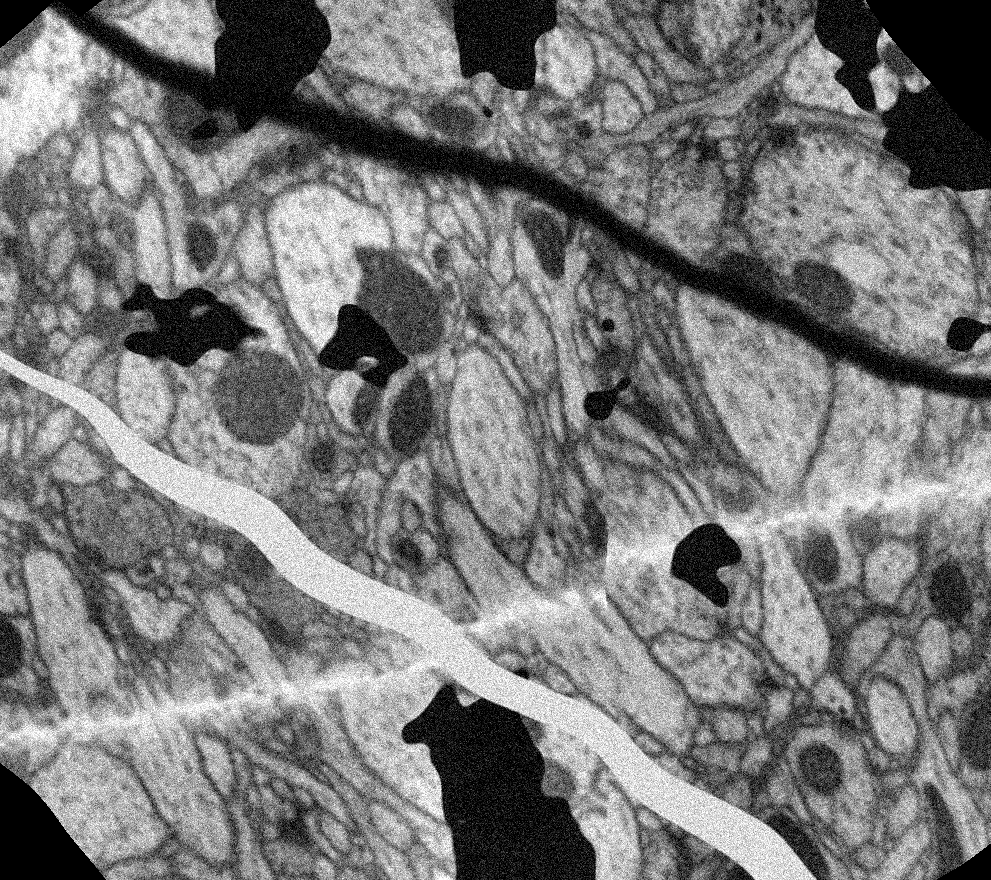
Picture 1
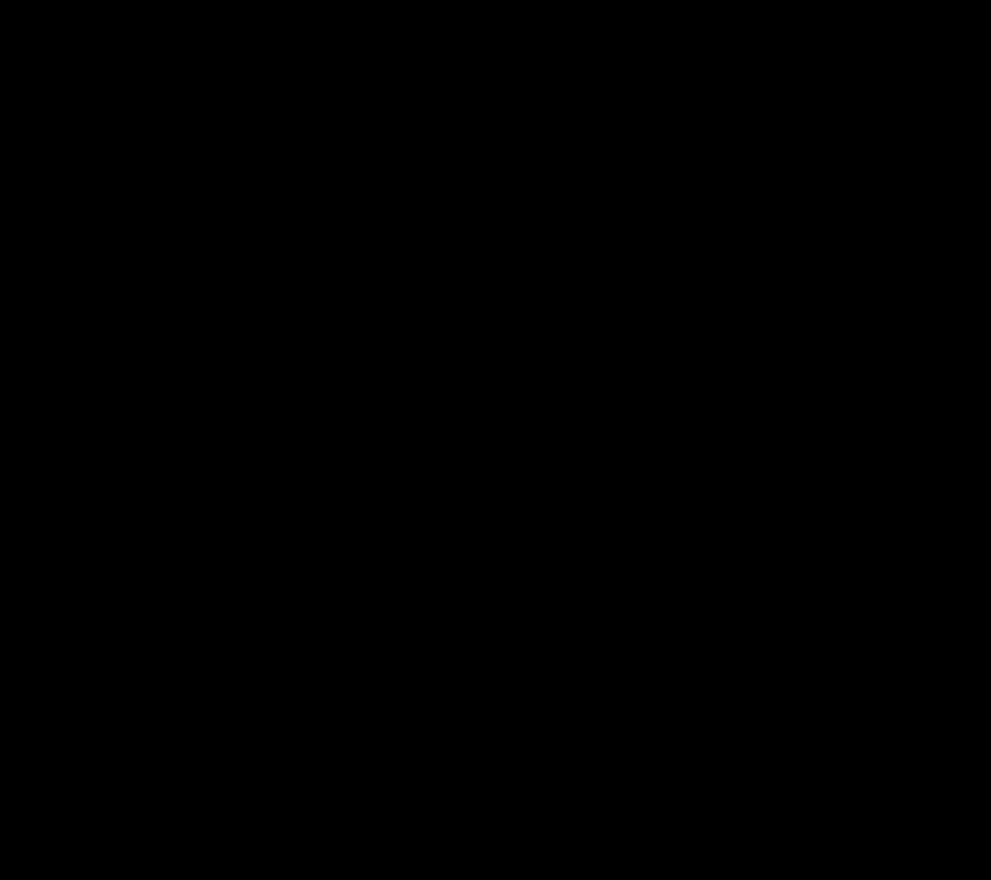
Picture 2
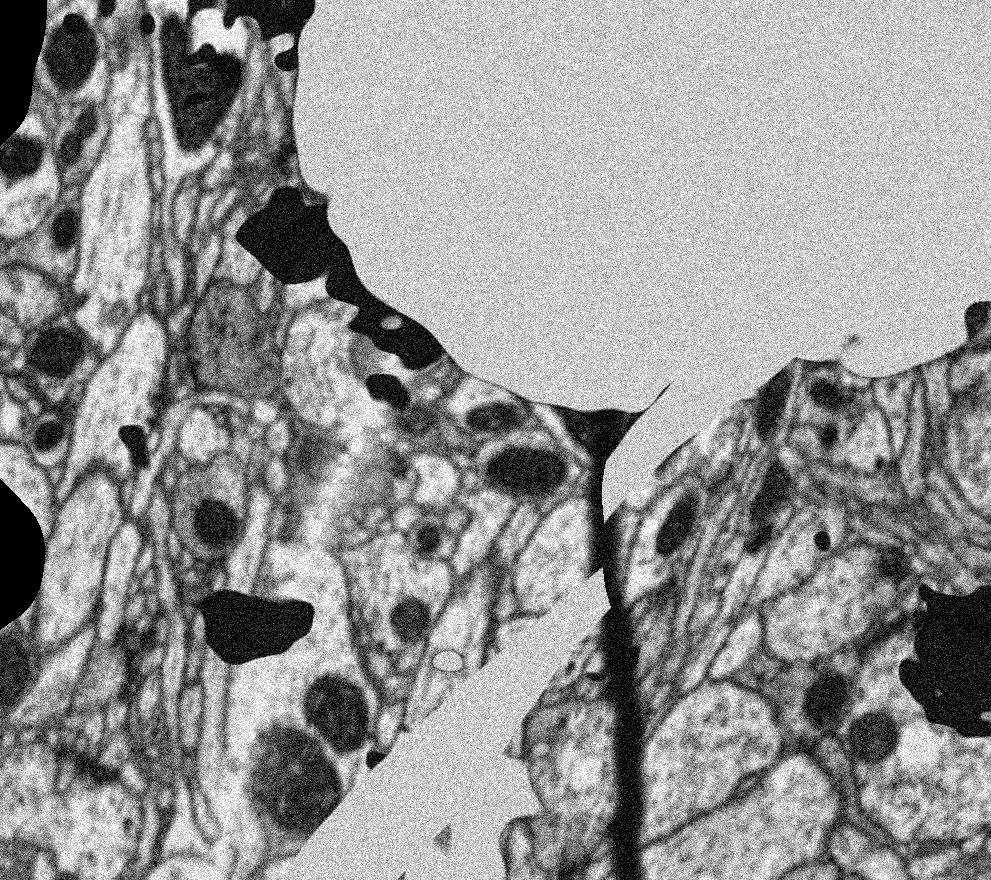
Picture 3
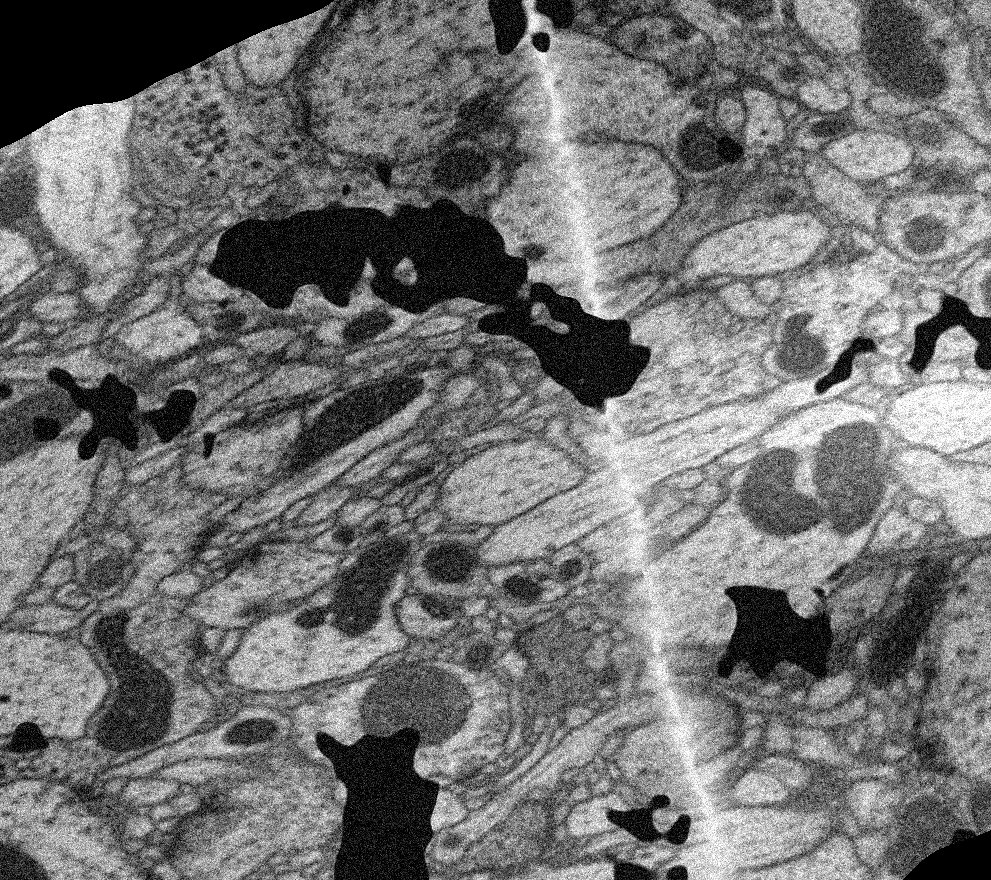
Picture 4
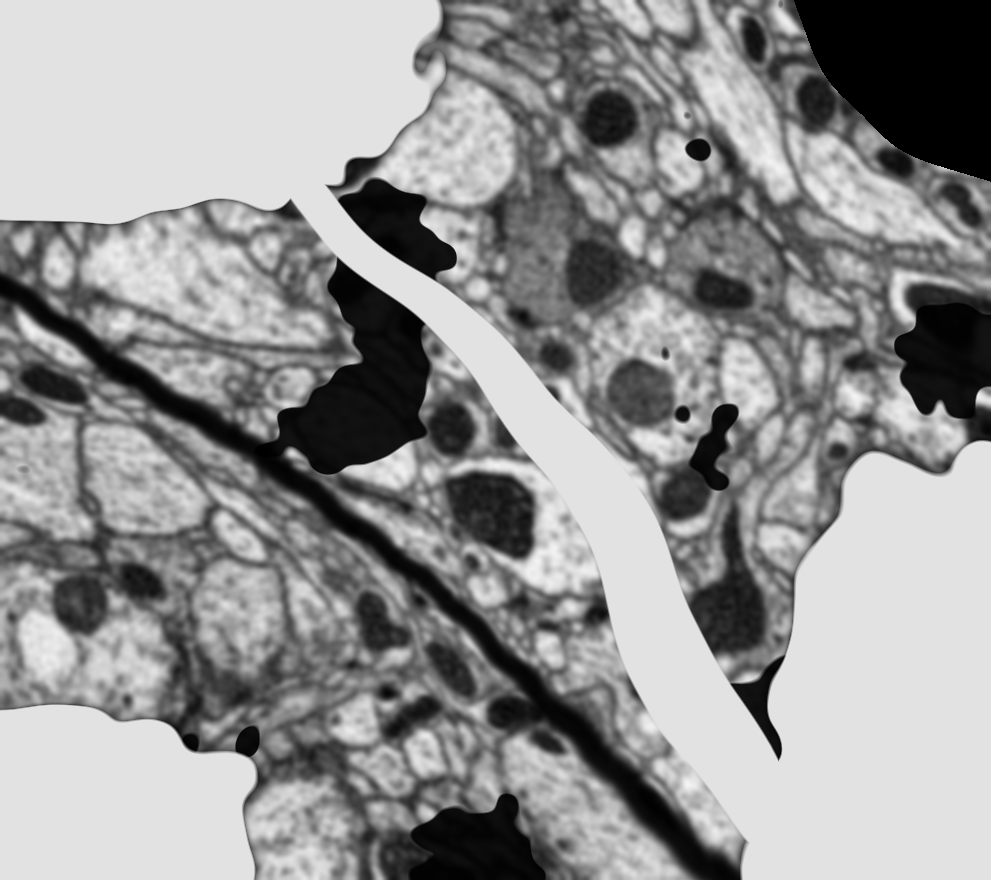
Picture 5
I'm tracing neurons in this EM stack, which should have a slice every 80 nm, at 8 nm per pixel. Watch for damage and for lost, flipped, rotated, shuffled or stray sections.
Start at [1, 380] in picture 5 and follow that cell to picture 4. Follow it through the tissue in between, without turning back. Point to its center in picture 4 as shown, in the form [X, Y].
[765, 124]

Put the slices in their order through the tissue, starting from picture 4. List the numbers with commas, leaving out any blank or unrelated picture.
4, 1, 3, 5

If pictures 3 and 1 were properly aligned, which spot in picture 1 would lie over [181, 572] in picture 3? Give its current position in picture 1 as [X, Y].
[273, 746]

